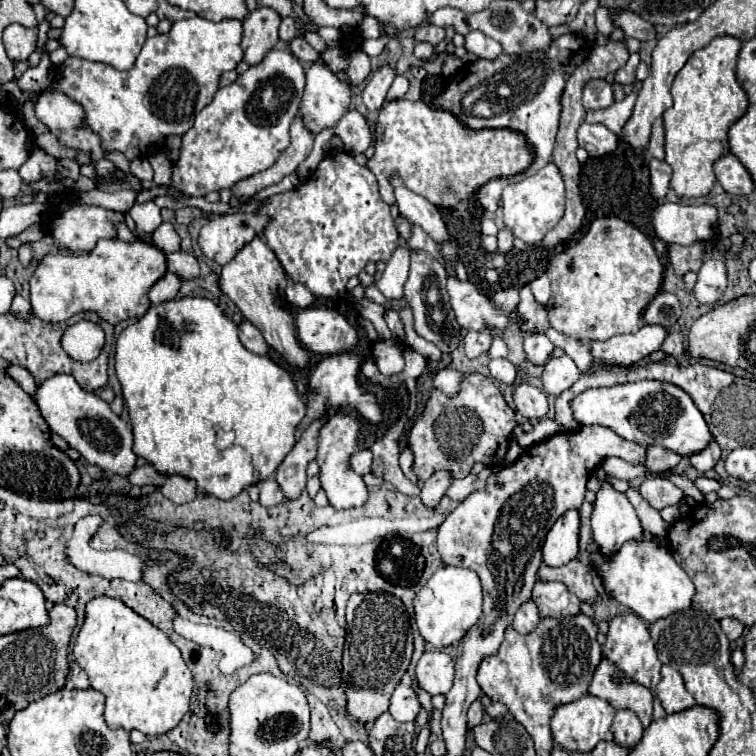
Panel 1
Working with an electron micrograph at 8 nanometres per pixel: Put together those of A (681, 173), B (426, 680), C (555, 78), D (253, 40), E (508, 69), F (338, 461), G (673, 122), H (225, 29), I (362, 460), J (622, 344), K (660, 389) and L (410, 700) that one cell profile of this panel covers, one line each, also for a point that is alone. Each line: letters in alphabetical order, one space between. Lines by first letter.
A G
B
C E
D
F
H
I
J
K
L

